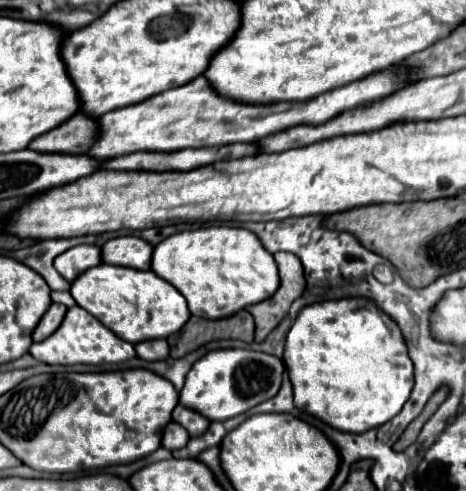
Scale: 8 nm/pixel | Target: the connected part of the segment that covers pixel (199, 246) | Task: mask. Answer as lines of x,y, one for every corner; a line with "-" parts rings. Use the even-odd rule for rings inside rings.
202,227
202,229
188,229
188,231
174,233
162,239
158,245
154,245
152,271
164,281
168,281
170,285
174,285
184,295
188,303
188,311
192,315
198,315
204,319
230,317
238,309
244,309
248,305
268,299
270,295
274,295
274,291
280,285
278,267
272,253
268,253
262,247
260,239
256,239
252,231
242,227

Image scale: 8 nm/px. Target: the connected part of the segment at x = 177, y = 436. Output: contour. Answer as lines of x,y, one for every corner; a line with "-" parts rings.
170,423
170,425
166,427
166,431
164,431
162,447
174,451
174,449
184,447
184,445
188,443
188,439
190,439
190,435
188,435
188,431
186,431
180,423

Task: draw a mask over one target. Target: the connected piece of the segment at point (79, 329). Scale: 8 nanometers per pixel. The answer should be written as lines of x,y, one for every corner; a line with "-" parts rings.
74,305
66,311
66,317
62,325
44,341
32,343
28,351
36,361
48,363
48,365
76,365
76,363
88,363
88,365
100,365
100,363
120,363
136,357
136,351
132,345
118,335
114,335
108,327
104,327
94,315
84,311
82,307

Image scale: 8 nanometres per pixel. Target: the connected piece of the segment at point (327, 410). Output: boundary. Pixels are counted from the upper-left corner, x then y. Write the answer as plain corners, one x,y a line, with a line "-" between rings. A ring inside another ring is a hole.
366,297
306,305
286,337
282,359
294,387
294,405
348,433
364,433
390,421
414,385
414,365
400,327

